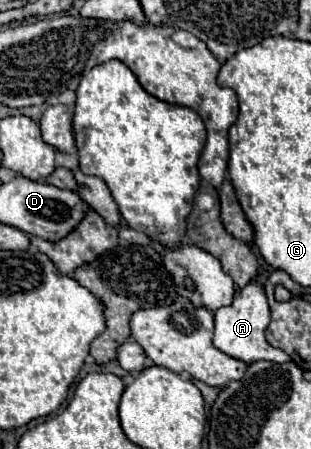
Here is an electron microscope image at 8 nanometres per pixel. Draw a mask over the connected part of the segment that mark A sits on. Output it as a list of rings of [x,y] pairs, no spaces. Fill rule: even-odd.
[[[252,279],[244,289],[236,291],[234,301],[226,307],[216,309],[216,329],[214,329],[214,345],[234,357],[240,359],[244,363],[254,363],[254,361],[274,361],[274,363],[288,363],[290,355],[286,355],[282,349],[272,347],[266,337],[264,331],[270,323],[270,307],[268,307],[268,299],[266,299],[266,291],[264,285],[258,283],[258,279]]]

